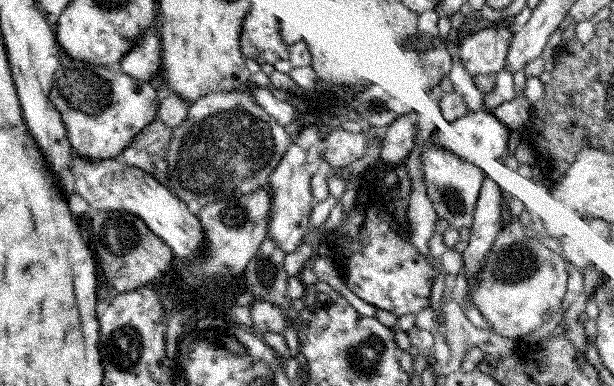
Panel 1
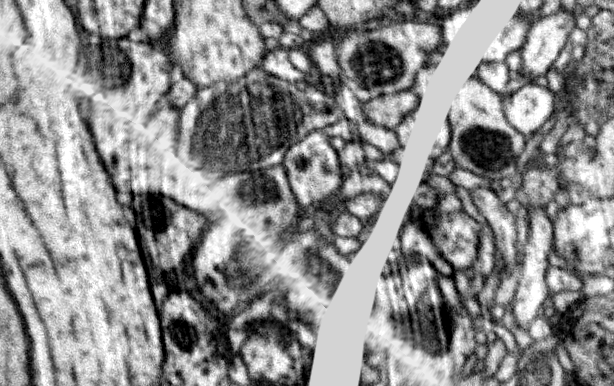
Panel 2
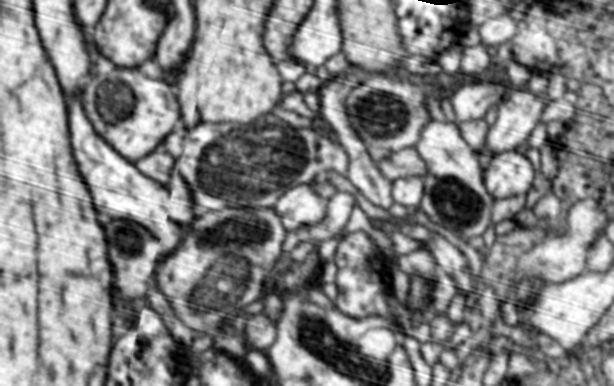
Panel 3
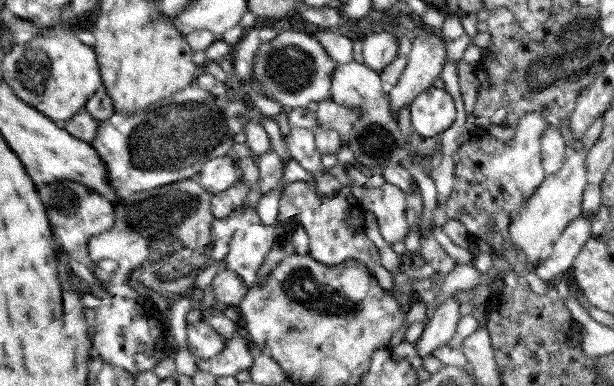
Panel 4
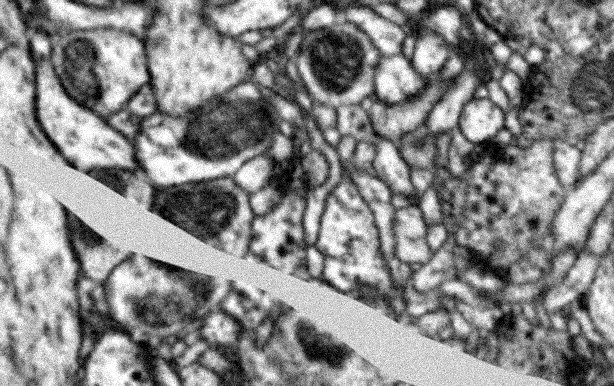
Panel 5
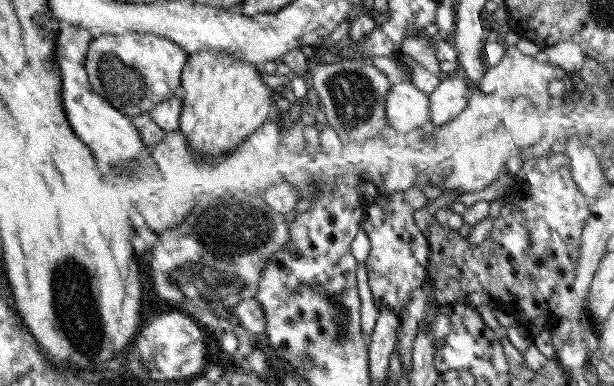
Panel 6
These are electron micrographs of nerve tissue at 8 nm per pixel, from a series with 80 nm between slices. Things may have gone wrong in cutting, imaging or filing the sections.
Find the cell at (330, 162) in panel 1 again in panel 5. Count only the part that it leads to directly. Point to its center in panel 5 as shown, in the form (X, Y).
(391, 123)

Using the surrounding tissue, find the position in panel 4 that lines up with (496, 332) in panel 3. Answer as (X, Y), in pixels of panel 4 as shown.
(471, 255)

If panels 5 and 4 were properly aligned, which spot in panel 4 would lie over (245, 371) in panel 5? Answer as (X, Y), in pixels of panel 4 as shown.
(245, 329)

